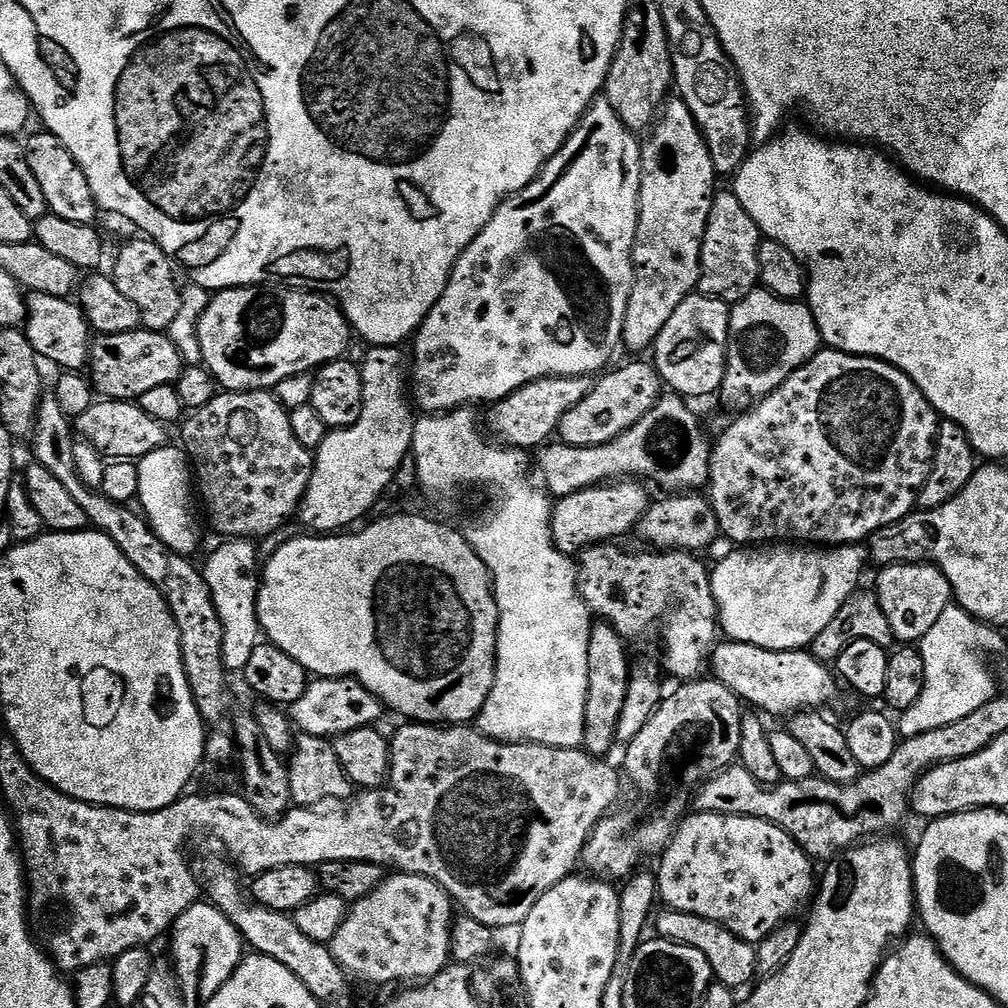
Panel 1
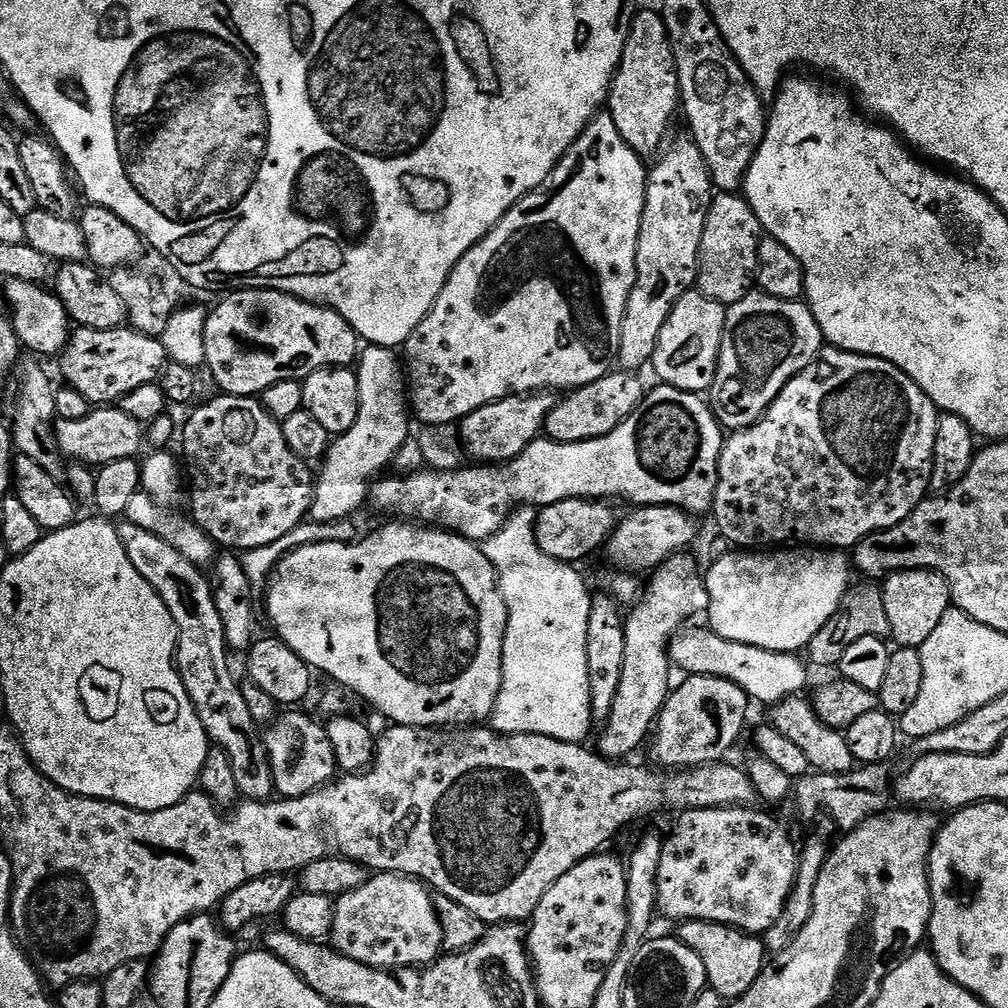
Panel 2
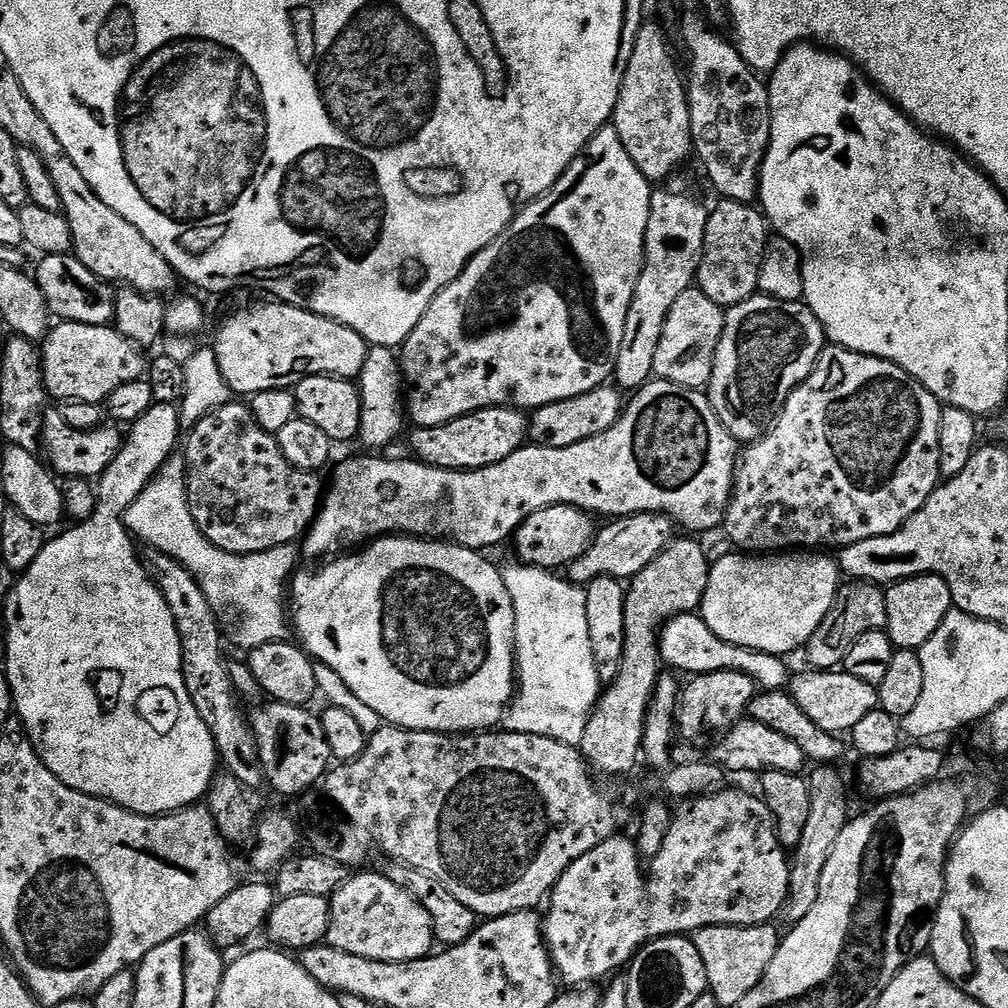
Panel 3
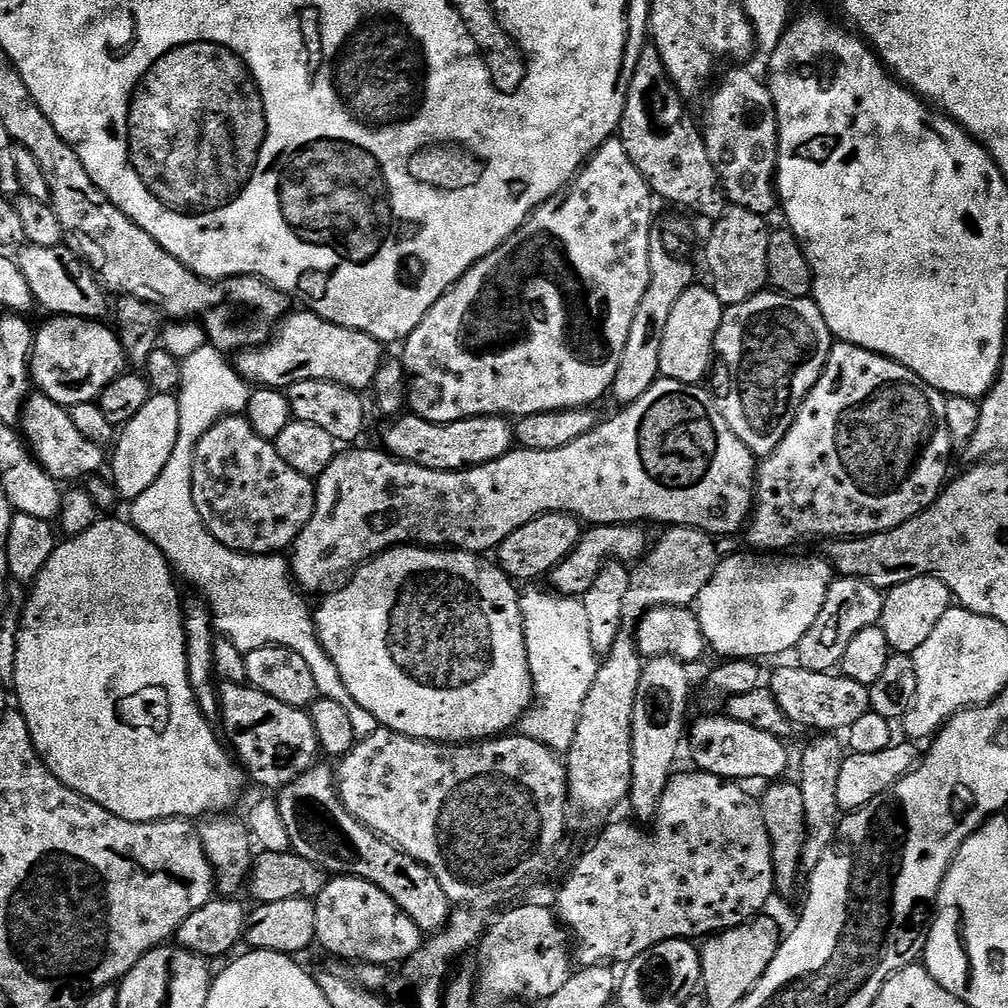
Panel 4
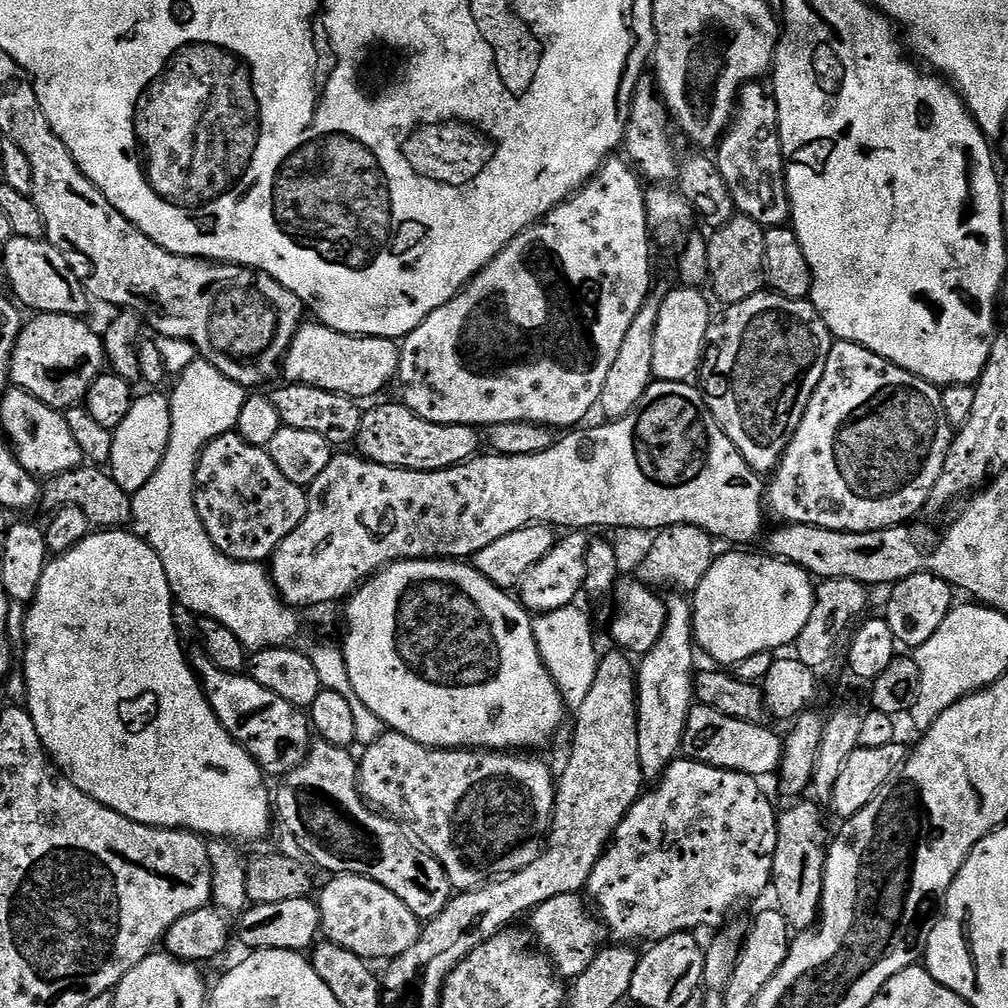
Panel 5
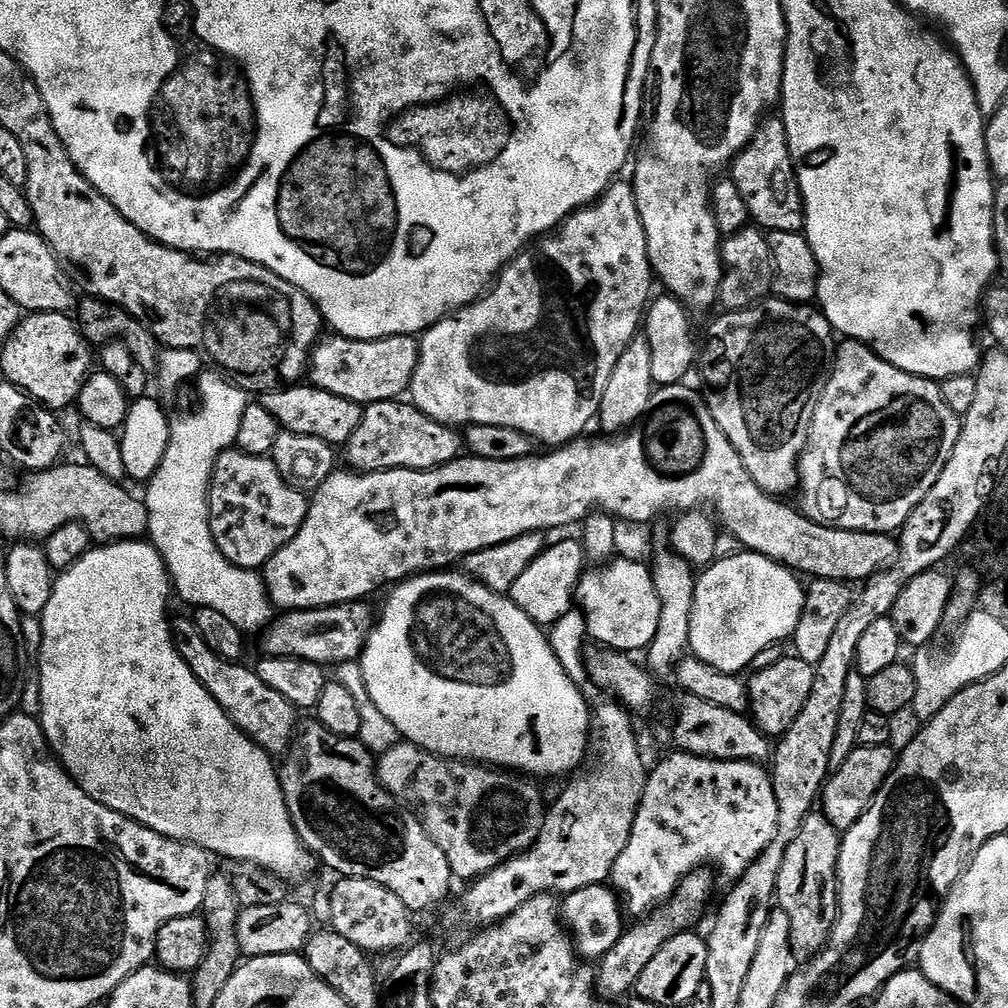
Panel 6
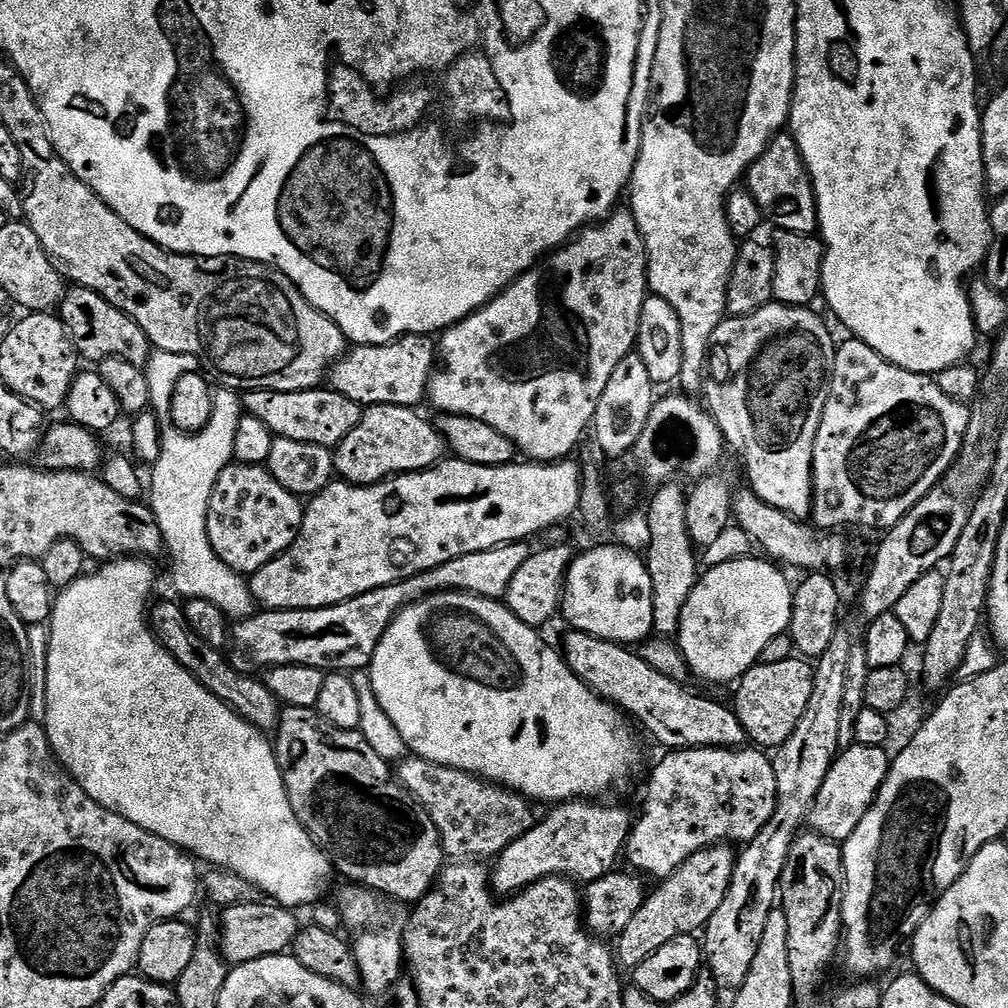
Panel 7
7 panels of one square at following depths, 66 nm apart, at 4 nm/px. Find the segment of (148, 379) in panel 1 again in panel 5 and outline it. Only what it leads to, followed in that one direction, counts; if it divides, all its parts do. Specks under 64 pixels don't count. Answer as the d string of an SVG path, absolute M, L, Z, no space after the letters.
M41 312L33 315L24 325L24 330L16 343L16 350L12 355L11 383L15 387L34 394L46 406L57 410L67 410L77 407L87 397L90 386L102 375L106 368L104 354L104 338L99 331L88 325L87 319L66 314L50 314Z

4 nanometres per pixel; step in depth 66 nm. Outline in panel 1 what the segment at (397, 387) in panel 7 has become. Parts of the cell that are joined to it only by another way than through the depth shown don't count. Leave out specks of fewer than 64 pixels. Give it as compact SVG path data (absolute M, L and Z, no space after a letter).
M296 286L225 288L211 297L197 326L202 363L221 389L272 390L282 378L312 372L345 355L350 325L329 297Z

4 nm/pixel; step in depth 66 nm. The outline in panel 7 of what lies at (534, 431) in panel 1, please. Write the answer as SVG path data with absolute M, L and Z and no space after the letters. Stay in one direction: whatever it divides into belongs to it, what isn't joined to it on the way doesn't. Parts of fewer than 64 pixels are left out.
M393 404L365 407L358 426L334 449L335 475L350 484L379 484L405 472L435 468L446 452L444 438L431 419L423 420L418 413L416 408Z

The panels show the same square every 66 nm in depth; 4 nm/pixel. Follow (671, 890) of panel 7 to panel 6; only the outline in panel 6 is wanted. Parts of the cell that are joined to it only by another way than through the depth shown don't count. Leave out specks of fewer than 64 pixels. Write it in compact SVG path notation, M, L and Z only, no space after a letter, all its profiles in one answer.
M707 867L695 868L690 874L686 874L686 878L682 878L669 900L659 908L653 908L647 916L637 919L633 928L632 925L625 927L618 942L614 942L612 949L598 961L598 967L595 969L597 996L609 1002L615 1002L619 996L627 997L635 989L638 977L641 976L642 970L646 970L650 958L654 958L654 954L658 954L658 950L662 950L662 946L666 946L670 938L693 931L697 927L696 923L703 918L704 911L712 900L715 879L717 880L717 877Z

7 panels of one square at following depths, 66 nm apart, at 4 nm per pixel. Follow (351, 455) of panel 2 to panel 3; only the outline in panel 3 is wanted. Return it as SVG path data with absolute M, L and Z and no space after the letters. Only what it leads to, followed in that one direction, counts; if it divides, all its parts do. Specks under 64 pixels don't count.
M369 347L366 354L364 369L358 377L358 387L360 389L360 401L362 402L362 418L360 419L359 443L364 443L368 450L384 450L388 443L399 434L406 424L406 385L404 373L402 371L402 360L393 349Z

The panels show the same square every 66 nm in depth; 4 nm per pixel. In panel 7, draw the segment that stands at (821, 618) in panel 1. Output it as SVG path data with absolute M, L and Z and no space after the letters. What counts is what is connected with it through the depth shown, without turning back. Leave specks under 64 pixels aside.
M759 558L760 560L728 560L725 564L716 564L708 573L701 575L696 581L694 590L690 594L690 598L686 602L686 606L682 610L682 618L680 619L680 631L678 633L678 643L682 654L688 663L688 671L693 677L697 676L700 680L709 680L712 684L724 684L727 680L732 682L739 681L740 678L759 661L760 655L763 652L769 651L771 640L776 640L781 635L787 633L790 626L790 618L792 617L792 593L793 585L788 585L788 580L783 576L781 569L775 563L769 562L767 559Z

